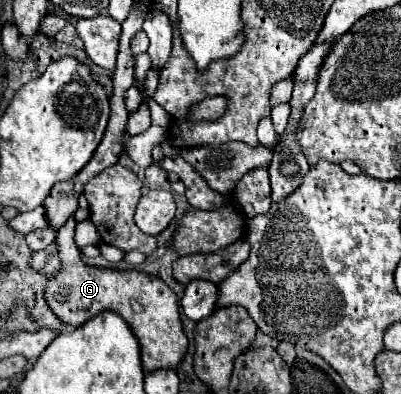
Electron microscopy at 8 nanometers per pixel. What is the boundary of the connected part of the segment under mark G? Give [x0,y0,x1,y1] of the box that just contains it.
[46,216,188,372]

